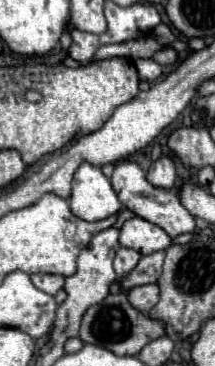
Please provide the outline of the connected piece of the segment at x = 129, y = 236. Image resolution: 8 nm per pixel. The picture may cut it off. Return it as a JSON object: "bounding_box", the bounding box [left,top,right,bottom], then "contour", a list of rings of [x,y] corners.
{"bounding_box":[118,217,172,255],"contour":[[[142,217],[128,219],[120,229],[118,241],[122,247],[130,247],[142,255],[150,255],[154,251],[168,249],[172,245],[172,239],[164,229]]]}

